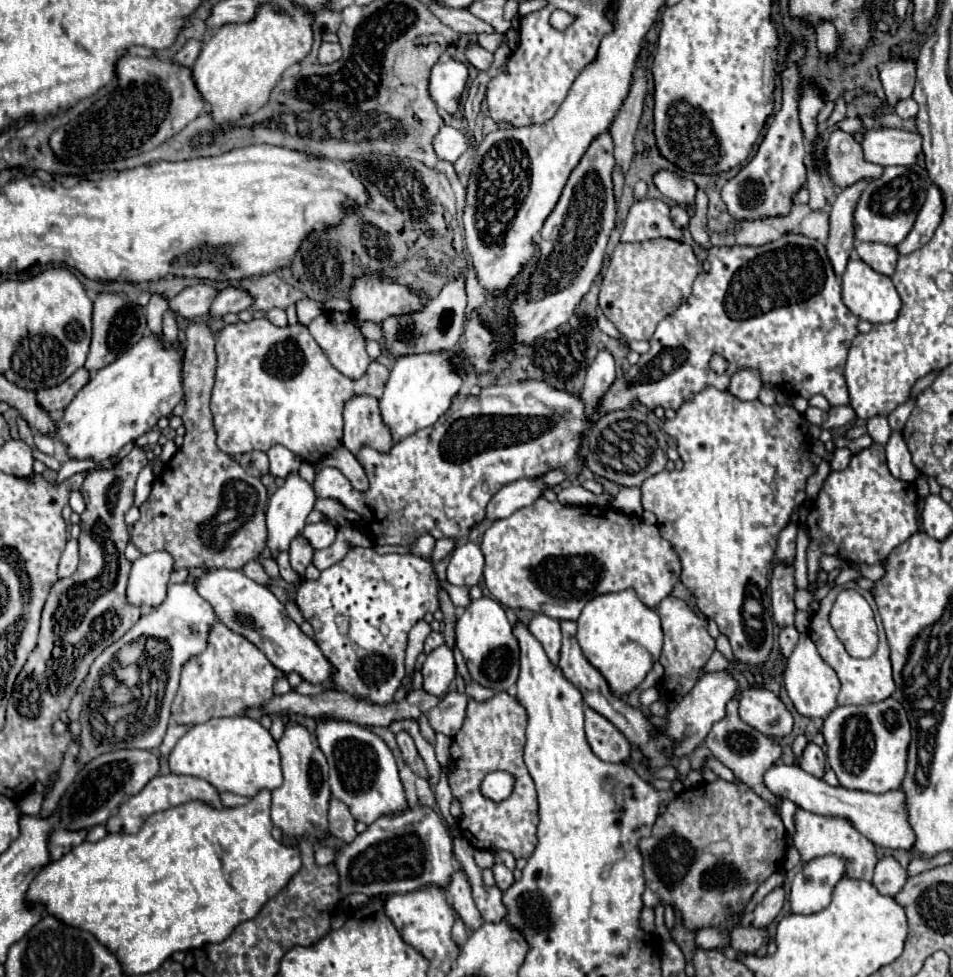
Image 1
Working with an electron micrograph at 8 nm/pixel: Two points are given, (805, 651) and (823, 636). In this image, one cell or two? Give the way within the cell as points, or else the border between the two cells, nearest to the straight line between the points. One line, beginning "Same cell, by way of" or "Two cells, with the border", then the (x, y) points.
Two cells, with the border (808, 634), (817, 646), (819, 655), (833, 667), (835, 673), (839, 676), (840, 691), (836, 700), (838, 706)

